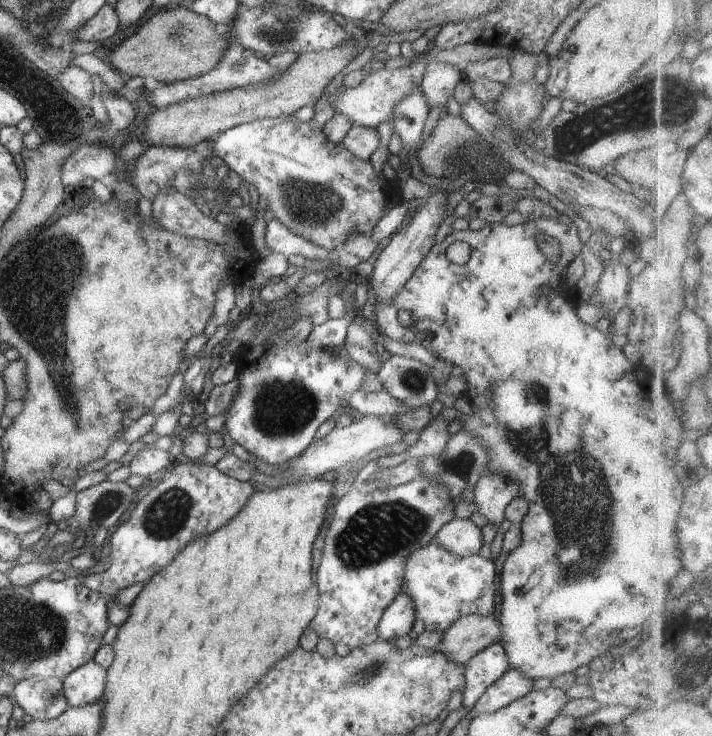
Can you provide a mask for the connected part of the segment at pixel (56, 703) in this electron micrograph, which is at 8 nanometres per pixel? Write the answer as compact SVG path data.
M31 676L16 682L14 700L34 719L46 720L60 716L69 706L63 681L56 677Z

